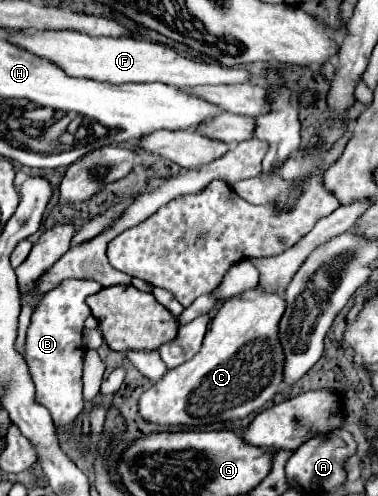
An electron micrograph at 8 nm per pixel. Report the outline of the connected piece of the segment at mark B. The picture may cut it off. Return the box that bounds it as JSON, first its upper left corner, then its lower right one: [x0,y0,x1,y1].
[24,280,102,430]

